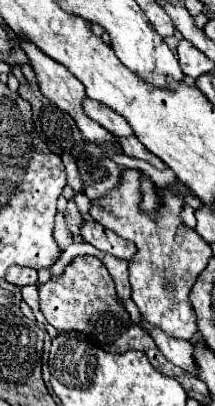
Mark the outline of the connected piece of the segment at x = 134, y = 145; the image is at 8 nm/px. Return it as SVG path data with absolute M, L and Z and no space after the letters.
M131 135L131 137L117 137L117 143L119 143L119 147L121 147L121 153L125 153L125 155L129 155L129 157L137 157L137 159L149 161L153 167L157 167L157 169L161 169L161 171L167 167L159 157L155 157L151 151L147 151L135 135Z

